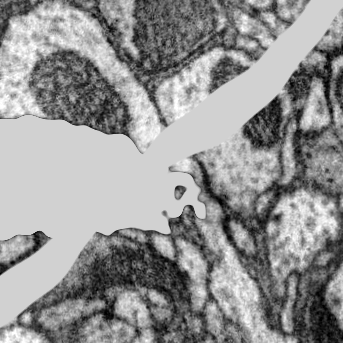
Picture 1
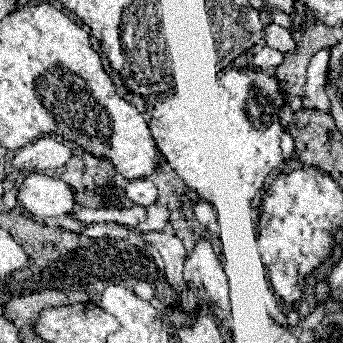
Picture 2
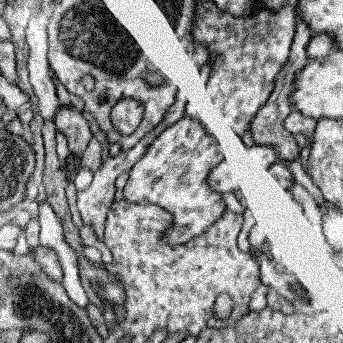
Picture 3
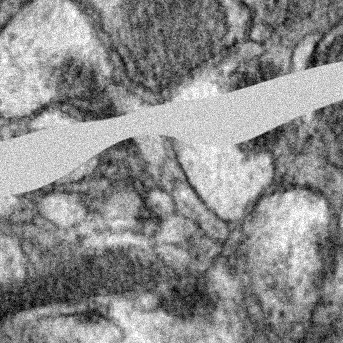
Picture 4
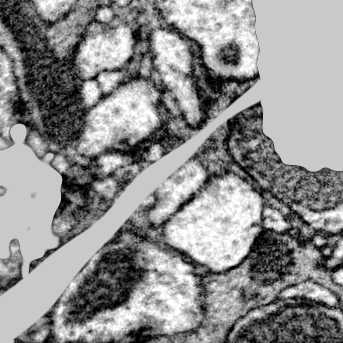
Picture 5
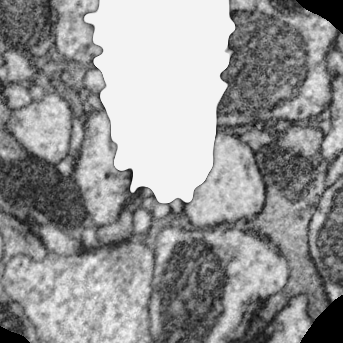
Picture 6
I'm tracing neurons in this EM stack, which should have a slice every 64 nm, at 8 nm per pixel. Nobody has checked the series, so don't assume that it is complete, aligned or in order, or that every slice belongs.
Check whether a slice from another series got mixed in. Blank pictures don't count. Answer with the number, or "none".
3

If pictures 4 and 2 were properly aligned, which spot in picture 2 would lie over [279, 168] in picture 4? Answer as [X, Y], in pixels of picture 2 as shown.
[285, 142]

